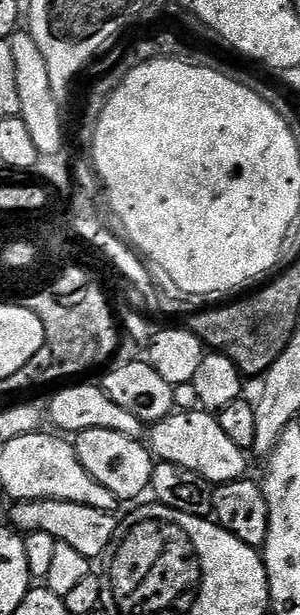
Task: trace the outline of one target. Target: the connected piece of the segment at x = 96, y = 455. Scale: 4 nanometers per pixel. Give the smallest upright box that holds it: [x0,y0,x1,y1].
[73,429,156,501]

